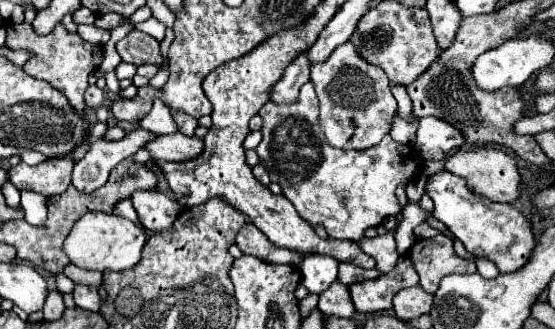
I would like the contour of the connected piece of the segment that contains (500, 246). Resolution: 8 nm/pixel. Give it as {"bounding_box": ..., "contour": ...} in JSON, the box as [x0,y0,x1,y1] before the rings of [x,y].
{"bounding_box":[426,171,534,273],"contour":[[[450,171],[430,175],[426,181],[426,193],[436,205],[436,219],[464,243],[468,253],[490,259],[500,273],[516,271],[528,261],[534,235],[530,221],[518,209],[508,203],[494,203],[488,197],[470,191],[466,181]]]}

